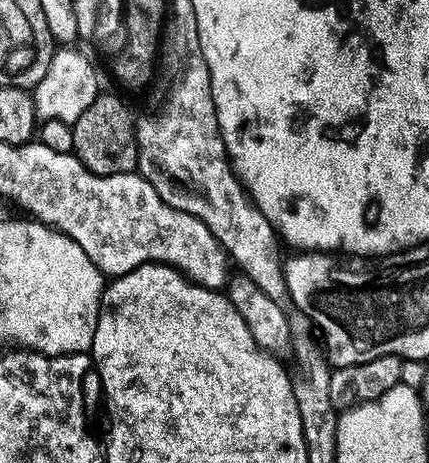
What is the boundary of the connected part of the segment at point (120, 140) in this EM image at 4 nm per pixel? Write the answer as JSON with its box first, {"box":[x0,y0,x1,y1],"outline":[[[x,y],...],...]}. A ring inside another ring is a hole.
{"box":[72,93,138,175],"outline":[[[99,93],[92,105],[72,125],[73,154],[97,175],[128,175],[138,170],[136,115],[118,95]]]}

